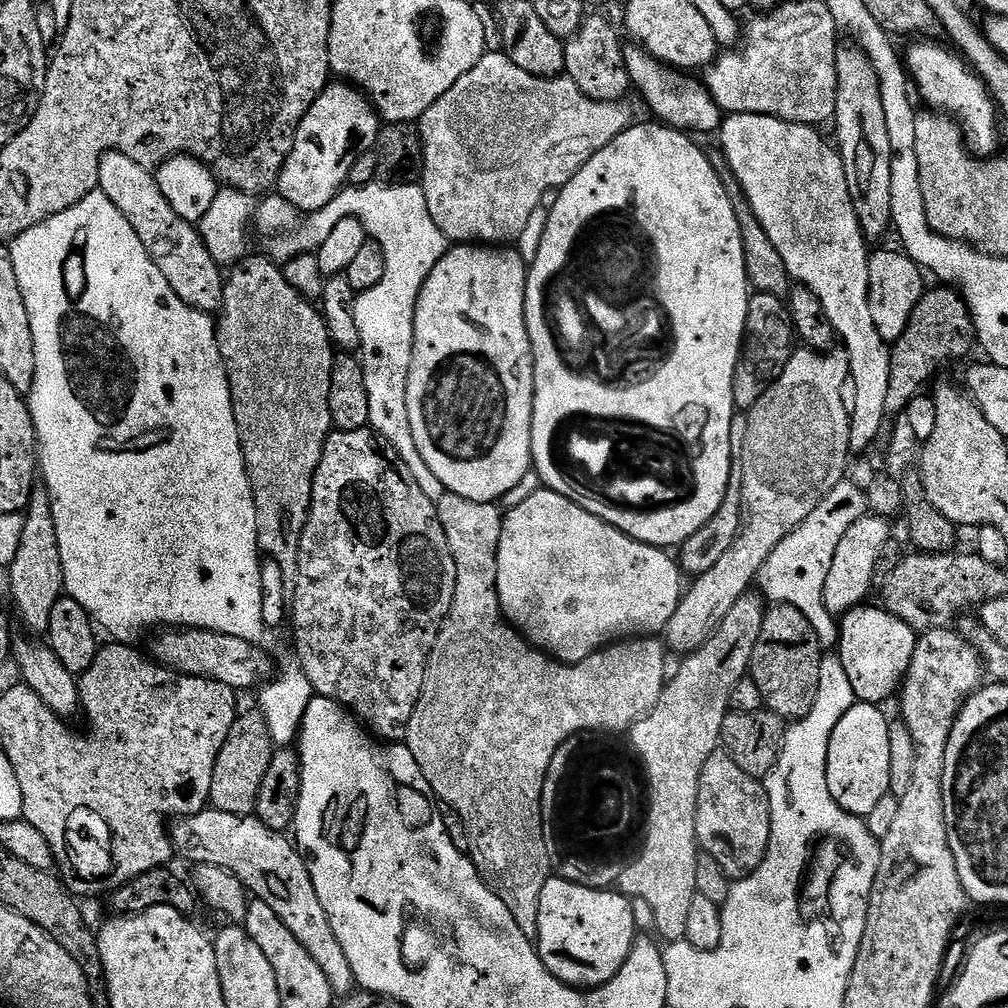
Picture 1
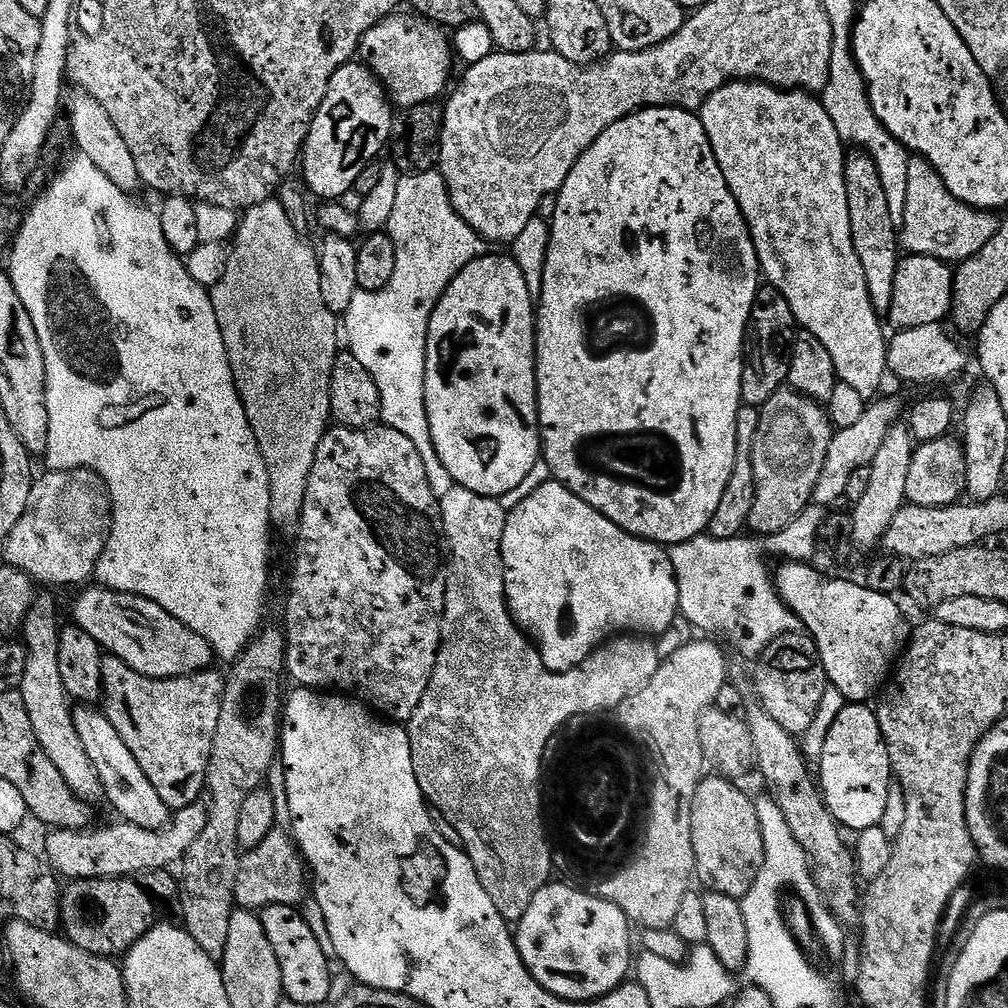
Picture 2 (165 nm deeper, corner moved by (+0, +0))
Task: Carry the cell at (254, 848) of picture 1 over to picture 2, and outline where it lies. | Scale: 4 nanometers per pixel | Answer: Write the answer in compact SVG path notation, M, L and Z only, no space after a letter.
M76 706L72 709L72 717L80 741L82 741L86 754L90 758L90 763L94 765L94 770L98 770L98 778L104 787L104 800L107 803L112 803L113 810L120 815L117 817L125 824L142 826L146 830L165 828L170 819L170 805L162 802L158 790L150 782L150 778L146 778L146 770L142 770L142 766L138 766L138 758L134 758L134 754L130 754L130 746L126 746L126 742L122 742L118 730L114 730L113 724L109 722L103 711L96 706Z

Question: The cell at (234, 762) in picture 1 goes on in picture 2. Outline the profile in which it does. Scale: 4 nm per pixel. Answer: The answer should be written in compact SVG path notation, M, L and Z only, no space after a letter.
M204 802L177 807L168 825L160 830L146 830L142 826L123 822L108 824L105 828L94 826L89 830L57 828L47 833L49 836L44 840L43 855L57 877L68 882L116 880L119 876L135 878L146 872L168 870L183 861L198 834L206 830L209 811L209 805Z

